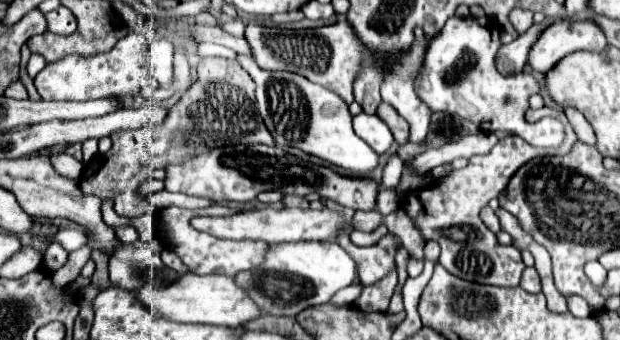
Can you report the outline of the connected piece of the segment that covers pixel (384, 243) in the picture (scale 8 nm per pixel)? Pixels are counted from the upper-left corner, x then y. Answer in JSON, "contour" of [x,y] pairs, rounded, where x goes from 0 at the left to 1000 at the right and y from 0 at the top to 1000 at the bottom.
{"contour":[[[629,685],[623,697],[616,697],[606,721],[597,721],[597,726],[574,726],[561,703],[561,691],[548,691],[548,703],[542,703],[542,715],[548,715],[561,738],[561,750],[574,768],[574,779],[581,785],[584,838],[600,838],[603,826],[626,809],[626,797],[635,785],[635,744],[645,721],[645,709],[639,697],[632,697]]]}

